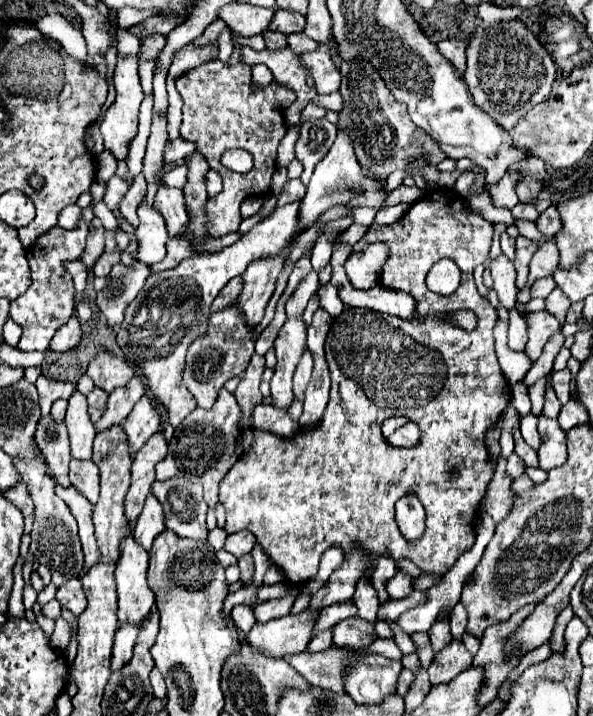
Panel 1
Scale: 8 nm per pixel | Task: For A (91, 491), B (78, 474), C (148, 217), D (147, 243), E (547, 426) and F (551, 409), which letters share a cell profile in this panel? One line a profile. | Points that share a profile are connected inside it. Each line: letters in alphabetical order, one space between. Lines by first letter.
A B
C D
E
F

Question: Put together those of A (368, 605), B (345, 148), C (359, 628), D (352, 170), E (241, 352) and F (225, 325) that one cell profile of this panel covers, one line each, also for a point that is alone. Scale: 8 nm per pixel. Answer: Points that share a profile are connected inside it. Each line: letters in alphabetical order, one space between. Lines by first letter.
A
B D
C
E F

